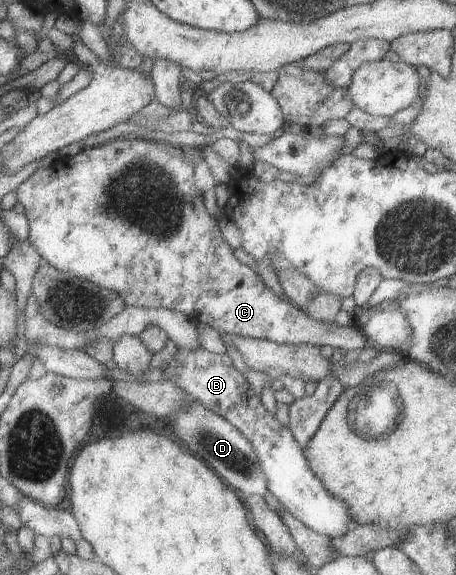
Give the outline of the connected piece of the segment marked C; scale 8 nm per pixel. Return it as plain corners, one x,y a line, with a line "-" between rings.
138,133
124,137
122,140
109,140
100,146
93,148
80,147
79,153
75,156
53,158
49,163
41,164
29,177
26,177
18,186
16,199
23,206
24,213
28,221
29,242
40,255
47,260
49,265
62,272
70,273
79,279
90,281
95,285
117,292
124,301
125,306
143,306
146,308
160,308
182,313
185,317
203,326
209,326
218,332
225,332
242,338
255,338
258,340
271,340
280,344
311,344
314,346
329,345
331,348
349,350
360,350
367,346
367,341
360,331
359,325
354,321
348,326
339,326
335,322
316,320
305,311
301,311
293,305
285,295
277,295
269,289
259,276
247,265
237,261
233,256
232,248
223,241
218,223
215,218
211,218
203,207
202,193
193,186
194,165
184,158
181,149
173,148
168,142
141,139

